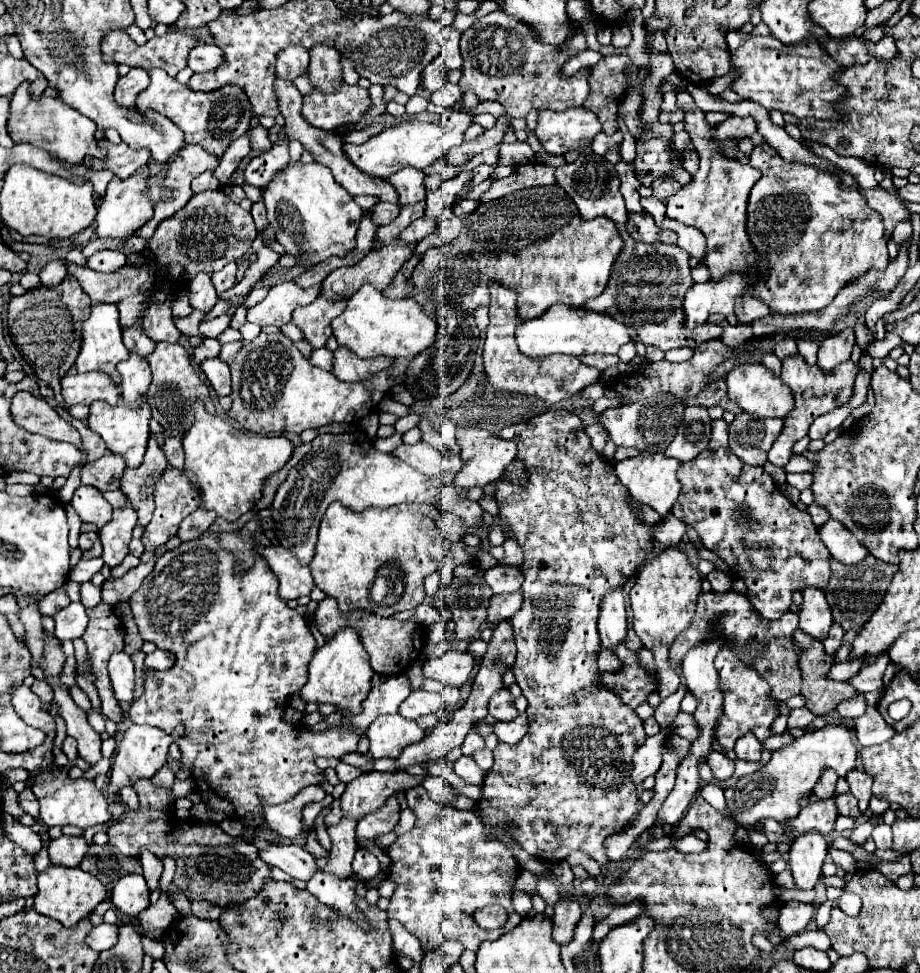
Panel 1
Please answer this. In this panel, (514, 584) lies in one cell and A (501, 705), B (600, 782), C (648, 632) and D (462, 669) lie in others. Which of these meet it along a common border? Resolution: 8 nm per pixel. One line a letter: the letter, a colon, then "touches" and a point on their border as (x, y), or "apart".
A: apart
B: touches (522, 577)
C: apart
D: apart

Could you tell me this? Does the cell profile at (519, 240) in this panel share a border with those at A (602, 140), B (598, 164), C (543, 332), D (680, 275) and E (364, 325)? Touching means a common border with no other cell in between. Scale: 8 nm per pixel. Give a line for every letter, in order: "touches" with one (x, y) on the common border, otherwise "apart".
A: apart
B: touches (578, 210)
C: touches (551, 307)
D: touches (610, 270)
E: touches (422, 308)

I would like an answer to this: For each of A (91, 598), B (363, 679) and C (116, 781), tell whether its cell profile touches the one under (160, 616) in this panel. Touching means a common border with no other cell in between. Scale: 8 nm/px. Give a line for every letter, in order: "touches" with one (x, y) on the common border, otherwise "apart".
A: apart
B: touches (307, 670)
C: touches (154, 726)

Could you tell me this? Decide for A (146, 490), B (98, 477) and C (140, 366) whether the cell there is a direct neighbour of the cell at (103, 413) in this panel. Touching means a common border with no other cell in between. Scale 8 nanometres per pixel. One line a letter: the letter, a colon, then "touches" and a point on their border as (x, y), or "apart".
A: touches (143, 455)
B: touches (119, 456)
C: touches (131, 407)

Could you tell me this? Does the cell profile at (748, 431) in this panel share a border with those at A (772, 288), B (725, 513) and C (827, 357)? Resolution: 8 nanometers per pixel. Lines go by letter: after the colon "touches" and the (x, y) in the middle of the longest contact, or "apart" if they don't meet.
A: apart
B: touches (736, 455)
C: apart

